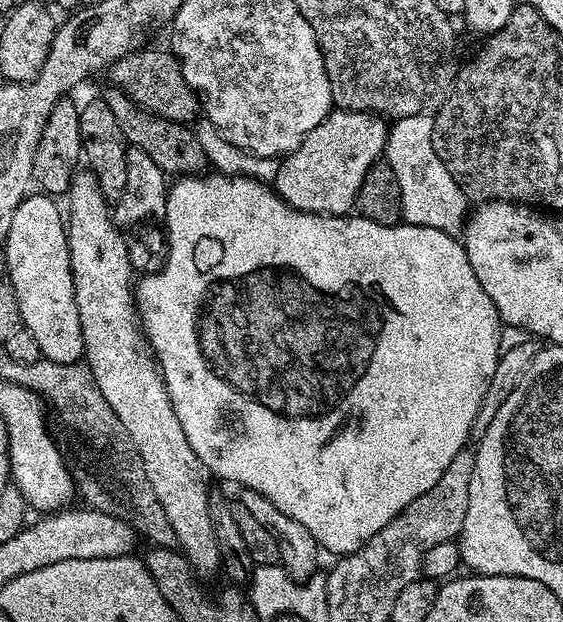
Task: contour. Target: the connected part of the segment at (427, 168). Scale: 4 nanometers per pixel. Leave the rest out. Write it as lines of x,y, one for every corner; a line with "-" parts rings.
418,113
400,117
390,126
387,135
385,160
397,175
397,183
403,196
402,220
408,225
433,227
458,238
464,232
469,216
468,194
453,179
449,167
437,155
433,147
434,116

